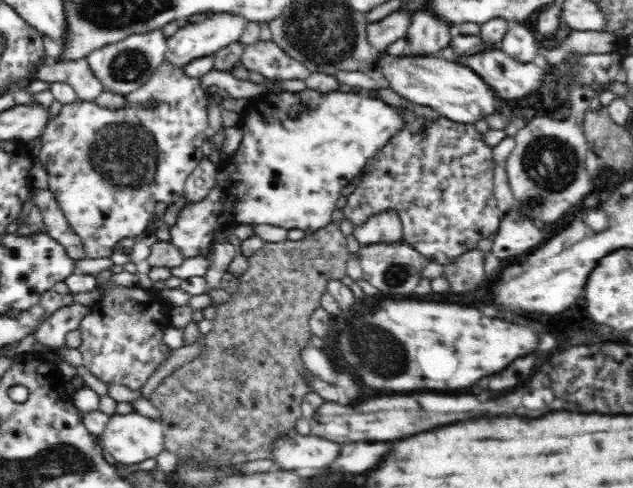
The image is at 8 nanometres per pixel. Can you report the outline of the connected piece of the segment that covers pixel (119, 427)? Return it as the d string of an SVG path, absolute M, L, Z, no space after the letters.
M137 413L112 415L99 444L110 452L116 463L140 464L146 458L155 458L164 449L164 435L159 420Z

